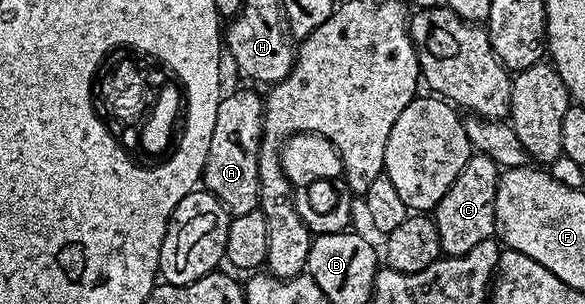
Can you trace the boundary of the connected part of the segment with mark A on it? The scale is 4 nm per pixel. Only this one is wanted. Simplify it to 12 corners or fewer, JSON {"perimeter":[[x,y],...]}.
{"perimeter":[[265,99],[217,105],[202,190],[234,217],[259,205]]}

